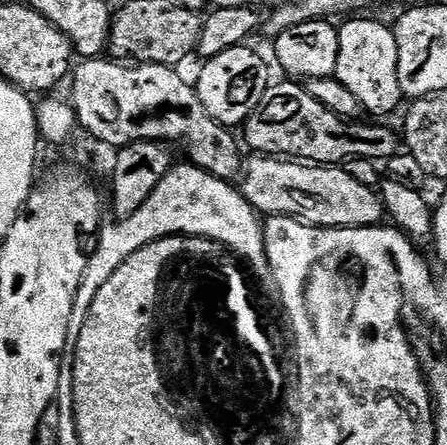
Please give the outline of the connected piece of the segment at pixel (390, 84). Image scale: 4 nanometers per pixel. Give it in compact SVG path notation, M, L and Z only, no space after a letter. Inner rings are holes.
M370 16L351 17L337 27L338 55L333 77L337 78L340 84L344 84L344 88L348 88L348 92L352 92L356 100L360 100L367 115L382 116L378 114L390 114L404 102L398 75L396 36L389 25L373 22L366 17Z

